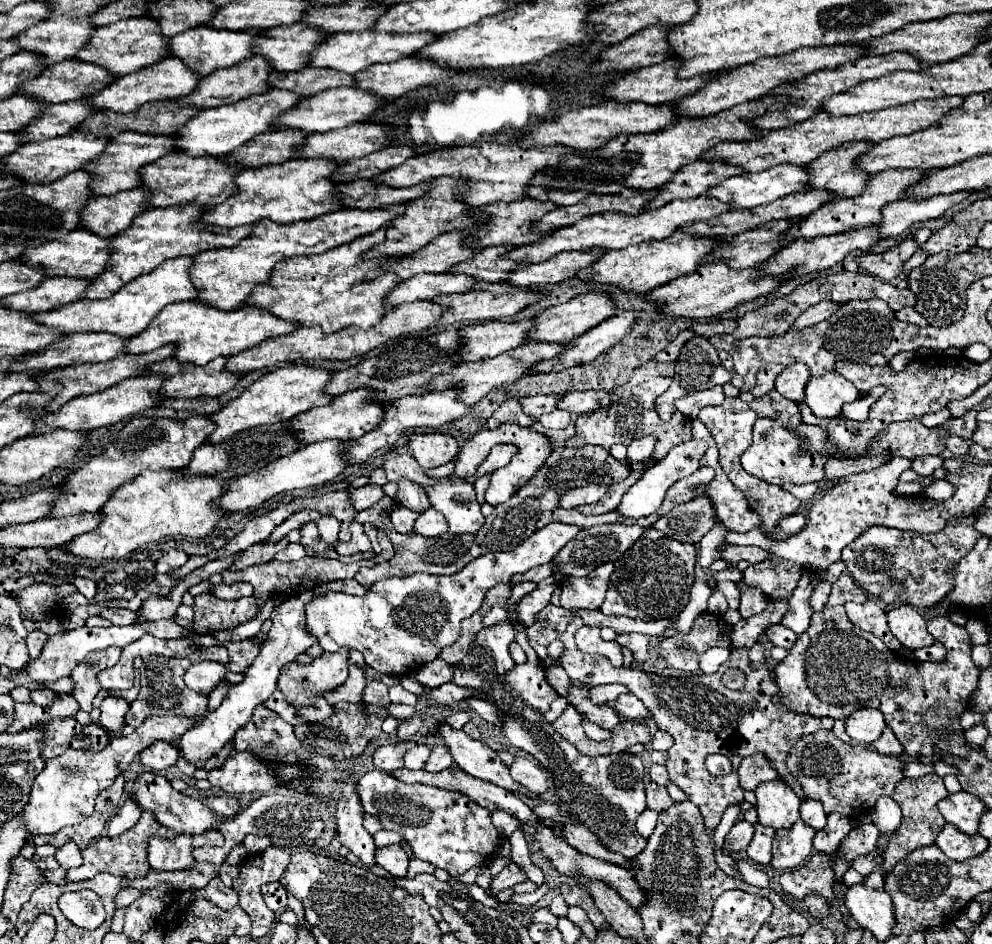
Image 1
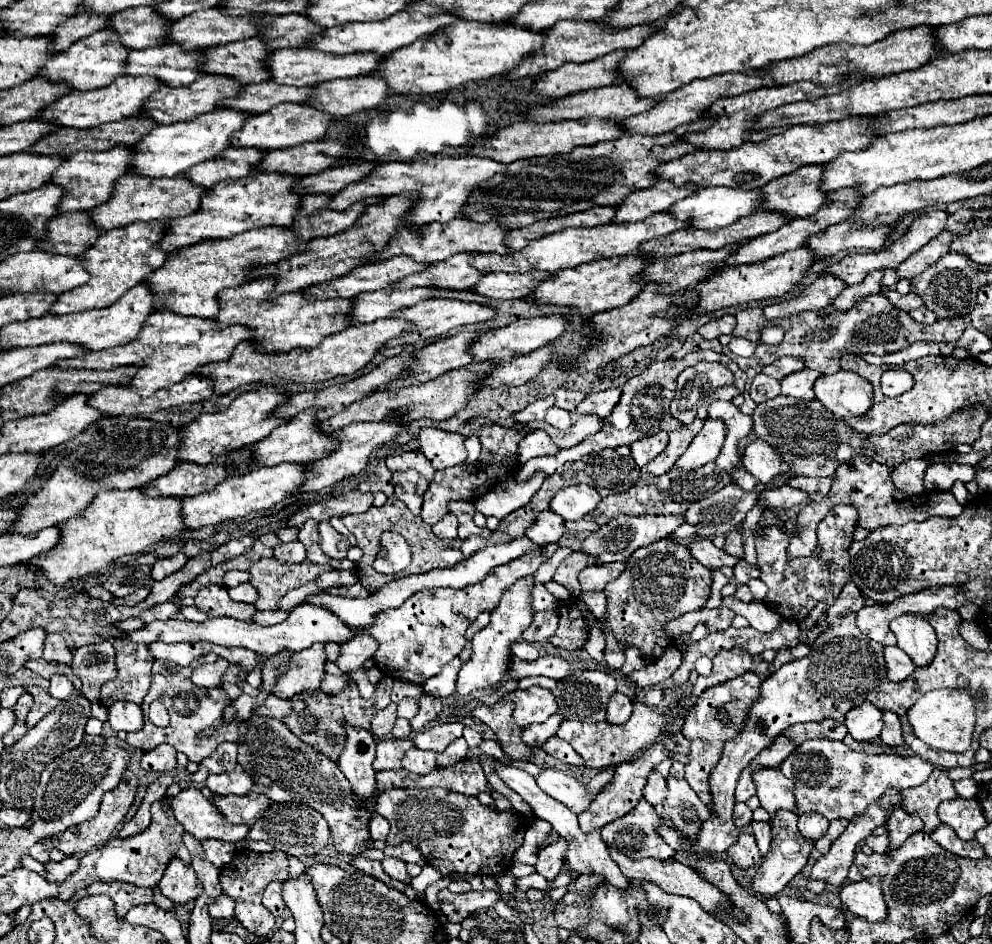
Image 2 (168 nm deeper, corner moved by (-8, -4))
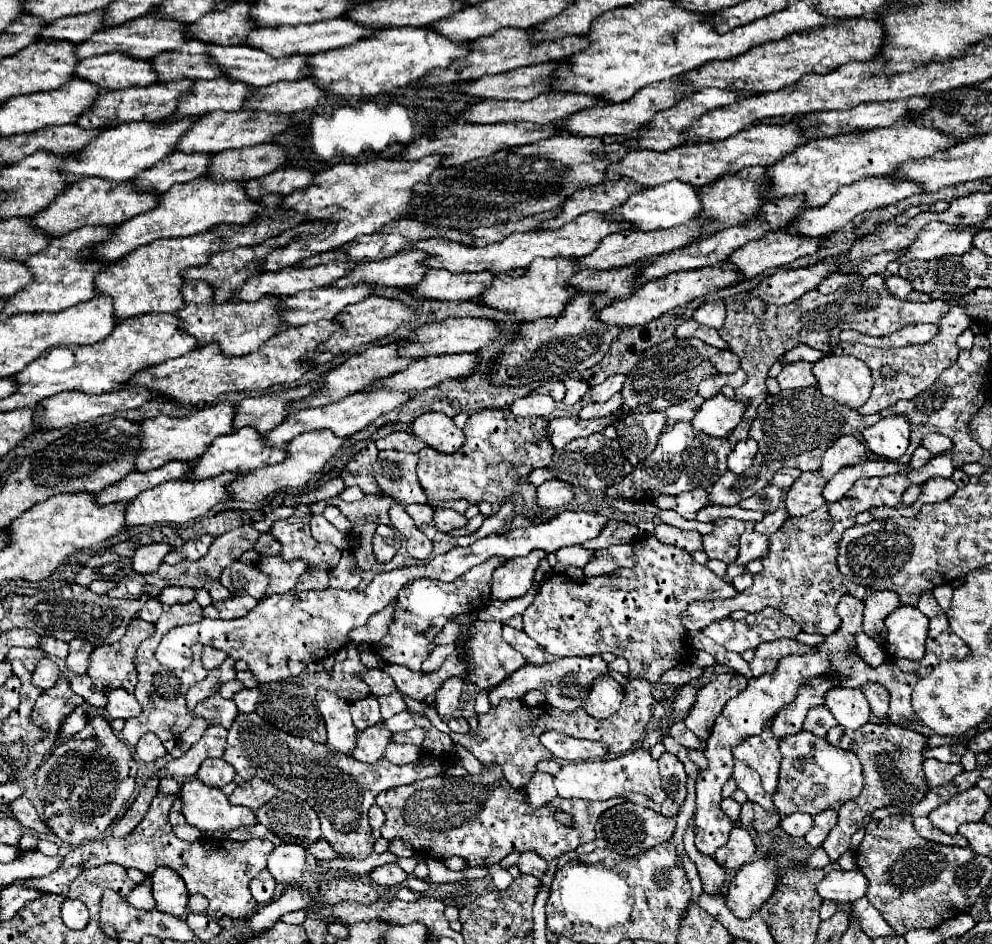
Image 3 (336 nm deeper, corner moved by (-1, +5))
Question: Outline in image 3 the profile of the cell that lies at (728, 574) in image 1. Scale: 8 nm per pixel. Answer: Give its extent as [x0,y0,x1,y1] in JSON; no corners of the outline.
[736,533,768,565]

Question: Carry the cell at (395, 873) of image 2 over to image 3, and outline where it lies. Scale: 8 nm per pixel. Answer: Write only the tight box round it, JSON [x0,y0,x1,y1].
[370,863,408,887]

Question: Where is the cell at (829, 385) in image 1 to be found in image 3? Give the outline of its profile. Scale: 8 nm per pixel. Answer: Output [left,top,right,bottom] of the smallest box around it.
[814,355,872,409]

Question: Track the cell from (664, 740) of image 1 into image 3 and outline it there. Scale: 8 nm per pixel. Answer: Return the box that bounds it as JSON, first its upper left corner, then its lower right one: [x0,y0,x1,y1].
[670,721,706,749]

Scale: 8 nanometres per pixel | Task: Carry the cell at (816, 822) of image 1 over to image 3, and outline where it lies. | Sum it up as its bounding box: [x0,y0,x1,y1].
[780,813,812,837]

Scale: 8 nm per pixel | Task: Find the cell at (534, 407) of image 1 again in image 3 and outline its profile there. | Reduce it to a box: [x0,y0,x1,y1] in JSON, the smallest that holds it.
[564,379,588,405]

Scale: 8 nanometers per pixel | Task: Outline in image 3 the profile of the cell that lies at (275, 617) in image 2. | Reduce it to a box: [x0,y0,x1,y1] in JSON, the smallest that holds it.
[202,597,258,620]

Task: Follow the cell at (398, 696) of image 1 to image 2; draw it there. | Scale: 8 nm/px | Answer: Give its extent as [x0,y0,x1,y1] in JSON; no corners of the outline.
[397,698,419,720]

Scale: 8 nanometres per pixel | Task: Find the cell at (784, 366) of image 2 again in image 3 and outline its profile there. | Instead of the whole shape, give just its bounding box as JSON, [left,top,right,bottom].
[784,345,826,363]

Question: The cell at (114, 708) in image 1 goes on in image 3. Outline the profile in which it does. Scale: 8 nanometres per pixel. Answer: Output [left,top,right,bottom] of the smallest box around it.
[106,689,142,719]

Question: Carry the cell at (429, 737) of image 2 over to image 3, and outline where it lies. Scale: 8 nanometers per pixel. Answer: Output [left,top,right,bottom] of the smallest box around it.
[390,727,426,745]

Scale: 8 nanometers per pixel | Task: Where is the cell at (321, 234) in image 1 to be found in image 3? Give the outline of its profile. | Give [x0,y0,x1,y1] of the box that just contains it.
[94,231,222,323]

